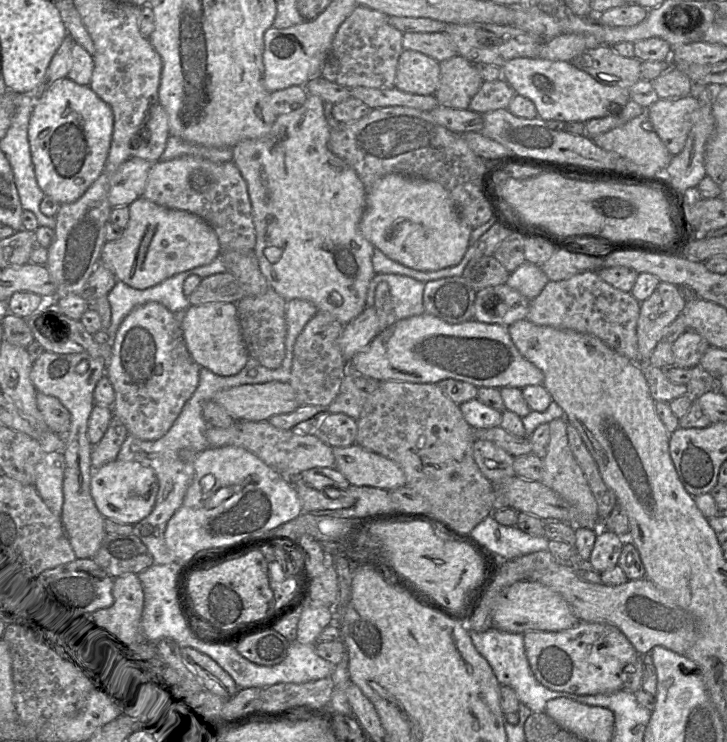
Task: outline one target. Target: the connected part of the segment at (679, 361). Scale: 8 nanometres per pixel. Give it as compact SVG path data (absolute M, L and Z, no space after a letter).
M686 330L672 343L674 356L672 367L693 368L698 366L709 346L709 343L700 334L693 330Z

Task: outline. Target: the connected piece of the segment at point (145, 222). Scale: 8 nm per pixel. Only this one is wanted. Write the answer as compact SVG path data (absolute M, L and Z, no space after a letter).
M140 197L129 206L129 221L121 237L104 244L99 262L115 275L117 281L144 290L178 273L208 265L219 255L217 235L202 218Z

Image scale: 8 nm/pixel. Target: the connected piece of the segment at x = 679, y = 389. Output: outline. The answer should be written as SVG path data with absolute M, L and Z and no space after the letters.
M648 363L639 365L642 367L650 395L655 402L669 403L676 398L689 395L687 386L670 382L664 374L664 369Z

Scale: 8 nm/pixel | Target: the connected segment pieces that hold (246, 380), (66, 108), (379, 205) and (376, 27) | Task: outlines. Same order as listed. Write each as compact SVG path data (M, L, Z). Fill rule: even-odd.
M293 299L287 301L285 311L285 356L278 368L272 370L265 368L261 366L260 363L254 358L249 358L244 368L238 374L233 376L220 376L206 368L201 367L199 382L195 392L184 405L180 415L163 437L158 440L149 441L141 440L132 435L128 435L123 442L116 460L124 462L138 462L144 466L150 467L154 470L158 479L159 490L153 510L147 517L134 525L132 532L132 534L136 535L147 547L155 564L176 565L176 558L167 548L165 543L165 529L168 521L182 505L187 489L191 485L194 477L194 464L192 462L184 462L180 460L178 453L182 449L187 449L199 454L209 448L209 444L206 439L206 430L208 425L202 414L204 403L213 400L214 396L219 391L232 387L289 381L296 339L305 325L318 313L318 310L309 301ZM252 369L257 370L256 377L250 377L248 375L248 372Z
M64 78L35 100L28 140L35 176L46 196L60 204L78 200L102 173L109 153L113 112L89 86Z
M388 174L370 188L359 231L389 259L408 268L431 272L462 260L472 228L460 217L447 190L437 182Z
M357 5L339 26L321 77L346 88L391 89L402 47L403 33L389 23L389 16L366 6Z

